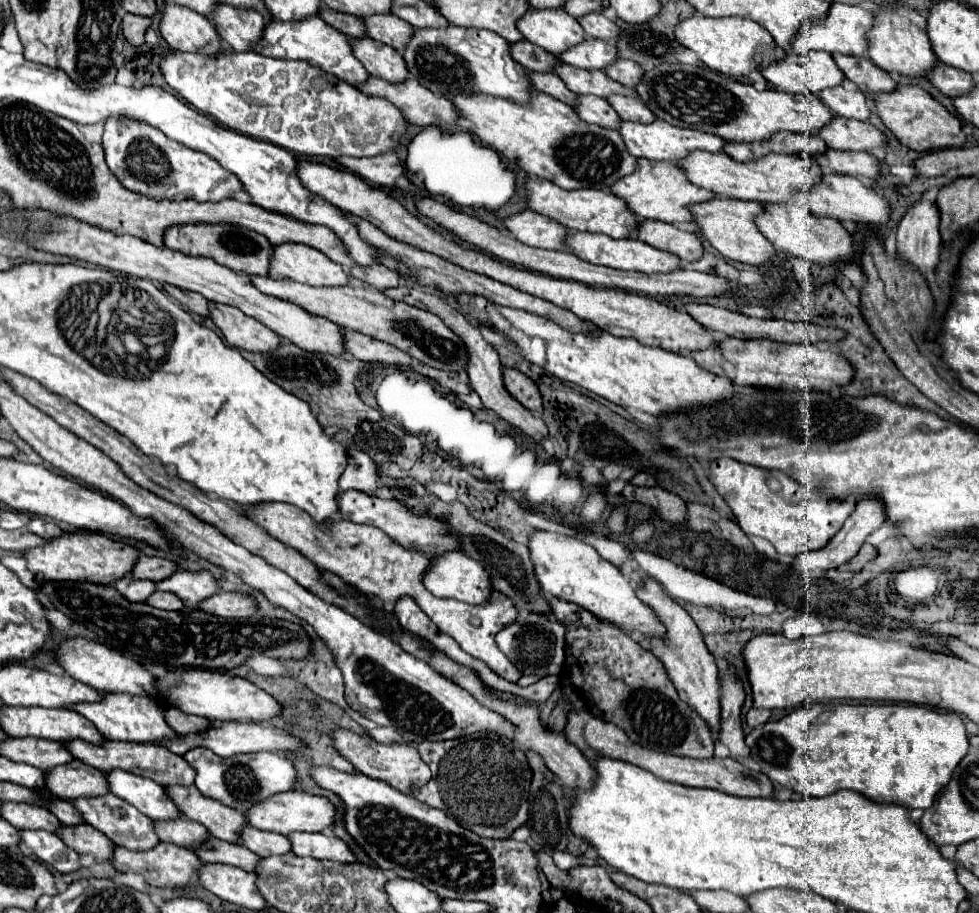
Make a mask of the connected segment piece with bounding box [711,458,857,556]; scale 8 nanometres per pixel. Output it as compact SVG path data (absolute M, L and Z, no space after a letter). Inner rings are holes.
M731 458L711 462L711 472L711 482L733 510L741 530L745 534L769 540L779 554L801 556L805 552L823 548L841 530L843 522L857 504L853 498L847 498L845 502L833 502L831 498L797 486L793 478L785 478L781 472L741 466L741 462L733 462Z

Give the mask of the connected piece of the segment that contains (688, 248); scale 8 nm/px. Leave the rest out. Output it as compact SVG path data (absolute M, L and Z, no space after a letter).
M659 220L639 222L635 238L639 238L641 242L645 242L657 250L671 252L685 262L699 260L703 254L703 246L695 234L677 230L673 224L659 222Z

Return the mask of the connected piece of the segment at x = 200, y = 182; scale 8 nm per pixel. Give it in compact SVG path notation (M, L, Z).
M109 118L105 122L103 132L103 148L105 160L111 172L121 180L121 184L133 192L145 194L157 200L197 200L197 202L219 202L223 198L231 198L233 192L241 190L241 182L235 174L229 174L219 162L211 156L187 148L171 138L167 138L161 130L135 122L131 118Z

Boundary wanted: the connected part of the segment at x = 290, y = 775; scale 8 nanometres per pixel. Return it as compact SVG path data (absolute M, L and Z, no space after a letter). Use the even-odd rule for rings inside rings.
M197 748L197 750L189 750L183 758L197 772L195 786L199 788L199 792L203 796L223 802L225 806L229 806L237 812L245 812L249 806L253 806L273 794L295 788L295 768L293 768L291 760L287 760L281 754L255 752L255 754L235 754L229 758L217 758L217 754L213 754L211 750Z

